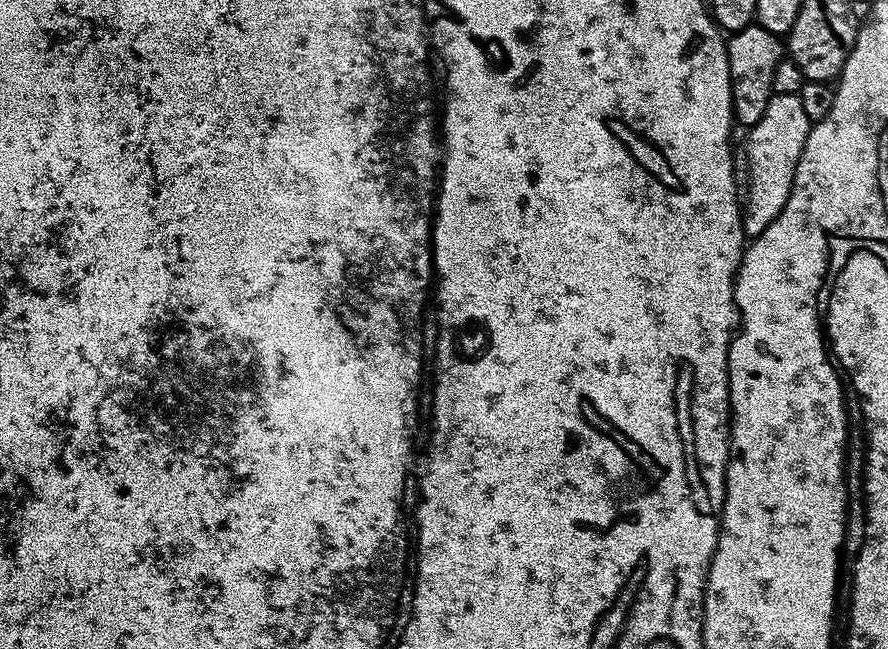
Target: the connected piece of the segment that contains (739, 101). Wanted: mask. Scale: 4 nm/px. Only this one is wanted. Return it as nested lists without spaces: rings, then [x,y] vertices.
[[[755,22],[748,28],[731,33],[726,43],[732,79],[732,114],[737,125],[751,126],[758,122],[758,118],[762,118],[762,114],[766,114],[766,106],[774,95],[774,66],[785,59],[786,48],[781,37]]]

